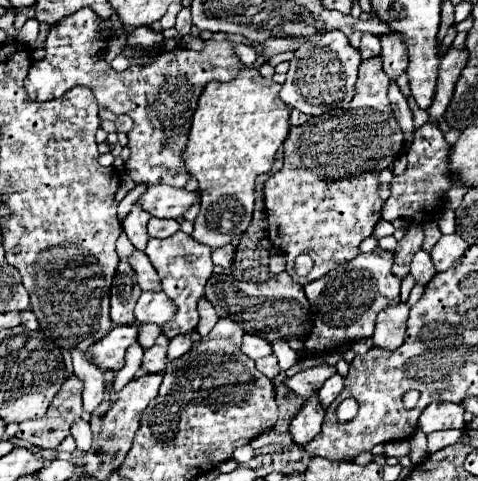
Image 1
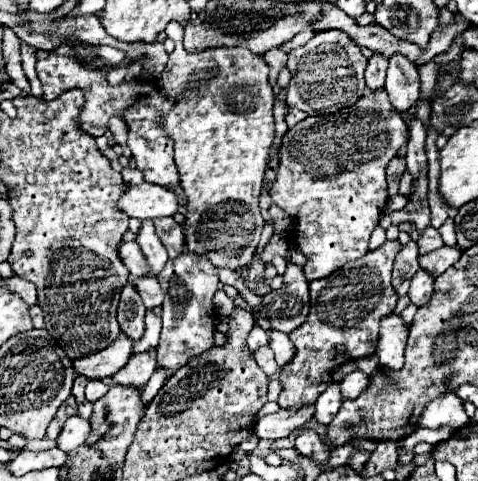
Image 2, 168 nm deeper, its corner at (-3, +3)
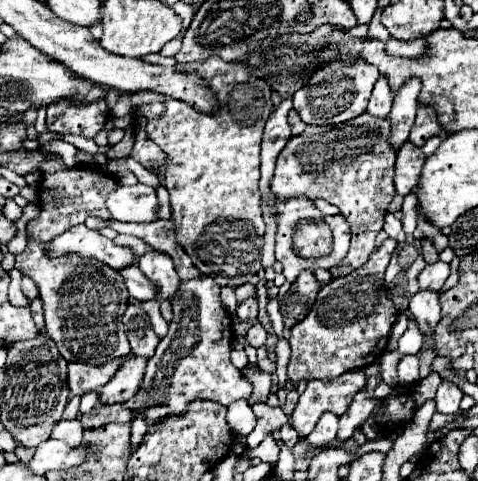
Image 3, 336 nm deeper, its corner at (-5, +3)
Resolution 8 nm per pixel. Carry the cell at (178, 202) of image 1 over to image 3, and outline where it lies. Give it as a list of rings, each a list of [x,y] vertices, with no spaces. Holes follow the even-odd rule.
[[[136,183],[132,187],[120,185],[110,197],[106,199],[106,207],[116,221],[130,221],[130,223],[146,223],[156,219],[156,191],[148,185]]]

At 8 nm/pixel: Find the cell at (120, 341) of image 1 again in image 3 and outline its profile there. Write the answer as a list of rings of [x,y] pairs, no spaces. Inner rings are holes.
[[[114,359],[108,365],[92,367],[84,363],[68,363],[68,389],[72,395],[84,395],[88,391],[100,391],[112,375],[118,371],[124,359]]]

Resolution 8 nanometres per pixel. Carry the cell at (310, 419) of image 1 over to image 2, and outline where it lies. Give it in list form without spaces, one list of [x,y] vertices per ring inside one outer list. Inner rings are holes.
[[[304,429],[296,441],[294,441],[294,447],[306,455],[306,457],[312,457],[314,461],[318,463],[326,463],[328,461],[328,445],[322,443],[322,439],[318,437],[318,433],[314,429]]]

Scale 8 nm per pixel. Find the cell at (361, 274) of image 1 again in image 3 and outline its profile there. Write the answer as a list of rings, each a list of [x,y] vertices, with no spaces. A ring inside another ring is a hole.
[[[386,239],[376,247],[370,259],[346,277],[338,277],[324,285],[316,297],[314,307],[304,321],[292,327],[290,347],[292,357],[288,365],[288,379],[293,388],[287,392],[283,412],[289,416],[299,398],[297,384],[306,379],[334,379],[350,369],[362,369],[372,365],[386,349],[390,329],[396,321],[396,307],[386,297],[384,271],[390,263],[390,255],[396,247],[394,239]]]

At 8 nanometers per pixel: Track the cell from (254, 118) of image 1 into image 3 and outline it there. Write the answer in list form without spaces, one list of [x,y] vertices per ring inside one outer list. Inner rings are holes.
[[[210,57],[206,63],[188,63],[178,67],[200,73],[216,93],[220,109],[214,115],[204,115],[184,101],[166,99],[166,113],[158,119],[150,119],[146,123],[146,133],[154,143],[158,143],[162,153],[166,153],[168,169],[164,187],[170,193],[172,221],[178,245],[188,253],[202,275],[214,277],[220,287],[238,287],[248,283],[250,277],[262,269],[260,257],[264,245],[264,221],[258,179],[262,131],[274,109],[270,101],[270,87],[264,79],[254,79],[248,65],[226,63],[218,57]]]

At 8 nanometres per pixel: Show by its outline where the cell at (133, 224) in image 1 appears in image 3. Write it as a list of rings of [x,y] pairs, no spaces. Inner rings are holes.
[[[146,251],[140,257],[138,267],[150,281],[154,281],[154,285],[158,287],[158,297],[162,301],[172,301],[172,297],[174,297],[174,293],[178,293],[178,285],[180,285],[180,277],[174,269],[172,259],[158,251]]]

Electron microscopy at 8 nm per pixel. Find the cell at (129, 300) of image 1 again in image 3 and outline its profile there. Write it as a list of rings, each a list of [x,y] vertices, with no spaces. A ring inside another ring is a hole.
[[[128,305],[122,321],[128,341],[132,345],[132,353],[136,357],[146,357],[146,359],[152,357],[154,349],[160,343],[160,337],[154,333],[150,325],[150,317],[146,317],[144,309],[140,305]]]

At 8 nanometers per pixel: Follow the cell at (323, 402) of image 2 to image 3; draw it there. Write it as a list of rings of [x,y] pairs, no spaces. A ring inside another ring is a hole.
[[[324,413],[318,425],[314,427],[314,431],[306,437],[306,441],[310,443],[310,447],[322,449],[322,447],[328,447],[336,439],[336,431],[338,431],[338,417],[332,413]]]

